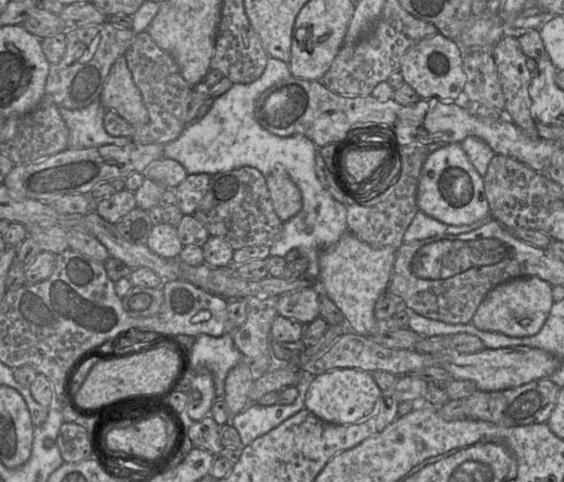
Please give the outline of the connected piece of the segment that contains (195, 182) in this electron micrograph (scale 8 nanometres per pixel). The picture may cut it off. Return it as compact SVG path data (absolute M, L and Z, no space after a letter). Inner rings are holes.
M191 174L174 188L176 205L180 208L183 215L193 214L204 198L212 175Z

